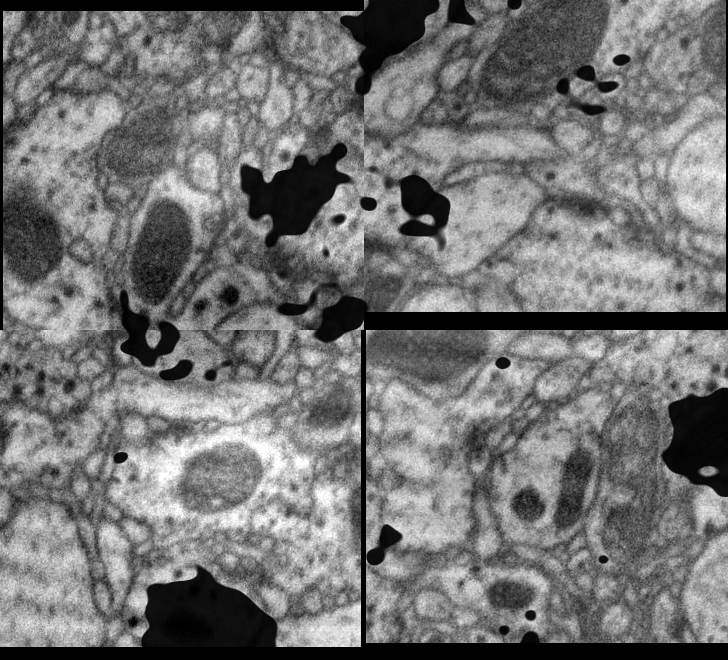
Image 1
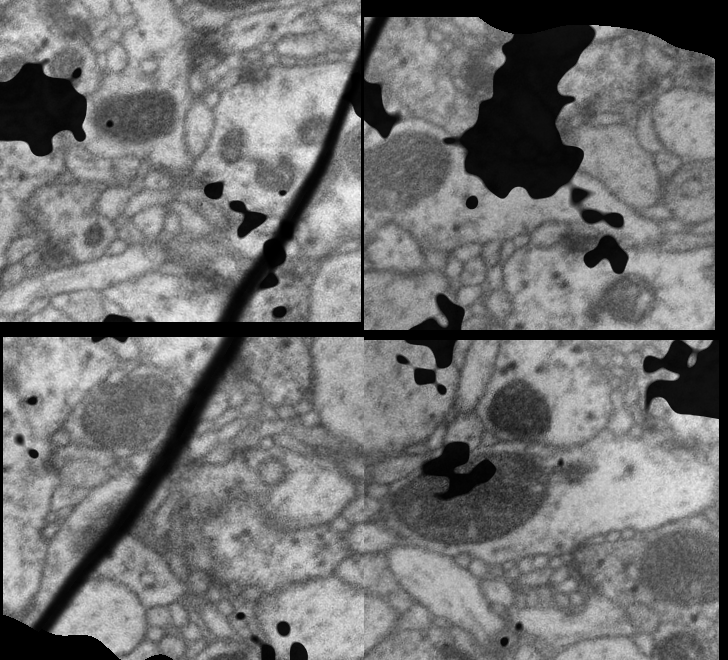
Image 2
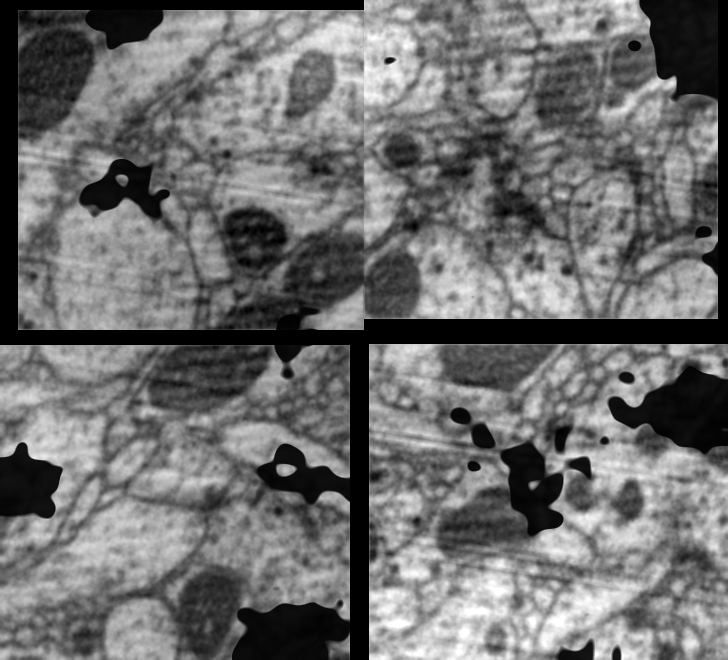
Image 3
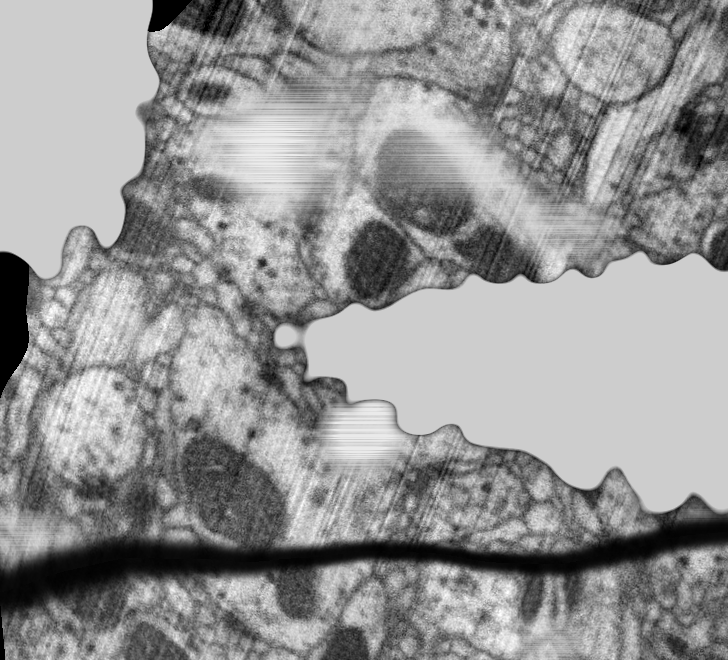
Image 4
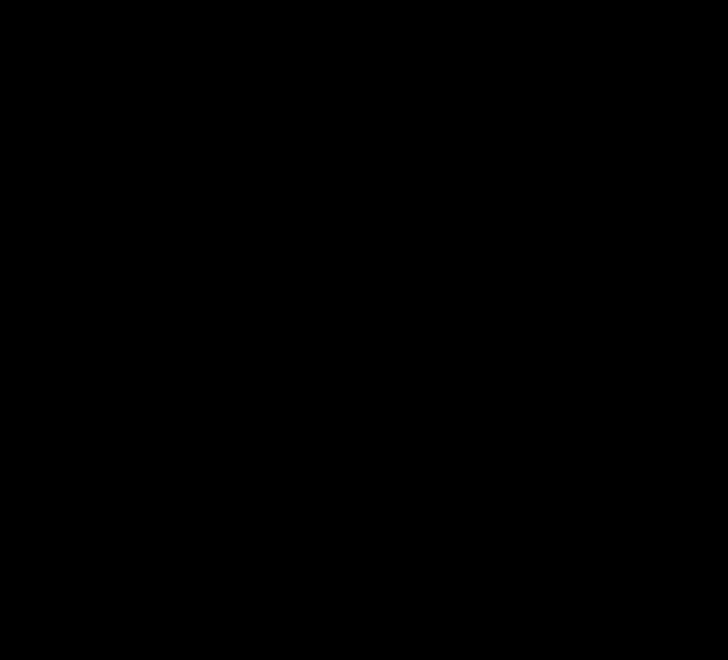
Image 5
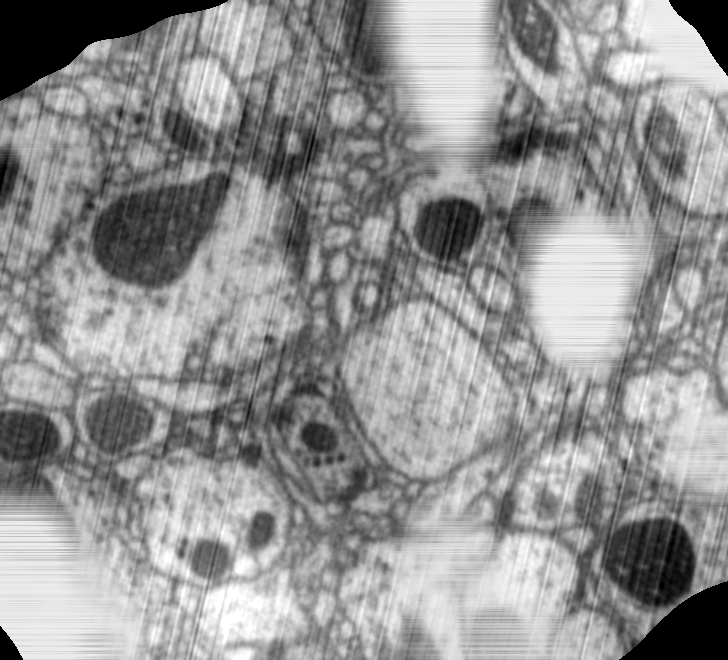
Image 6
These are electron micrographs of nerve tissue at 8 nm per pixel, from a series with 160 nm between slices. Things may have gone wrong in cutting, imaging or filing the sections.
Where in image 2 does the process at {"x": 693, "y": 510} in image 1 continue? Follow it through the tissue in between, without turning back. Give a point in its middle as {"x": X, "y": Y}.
{"x": 393, "y": 250}

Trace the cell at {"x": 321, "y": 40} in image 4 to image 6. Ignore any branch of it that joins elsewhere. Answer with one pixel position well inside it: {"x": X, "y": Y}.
{"x": 694, "y": 161}

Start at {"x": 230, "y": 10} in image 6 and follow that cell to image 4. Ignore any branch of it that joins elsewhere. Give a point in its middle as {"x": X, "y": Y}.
{"x": 103, "y": 327}

